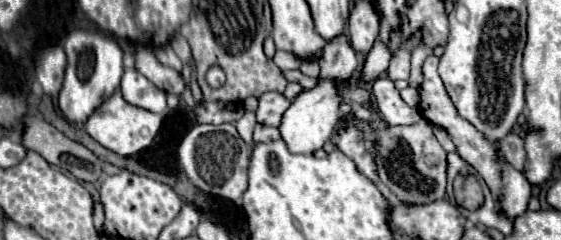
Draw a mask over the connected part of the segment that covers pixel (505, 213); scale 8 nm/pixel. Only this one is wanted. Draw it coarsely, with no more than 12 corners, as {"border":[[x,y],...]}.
{"border":[[439,58],[423,64],[419,112],[447,130],[499,214],[527,212],[531,186],[451,102]]}

